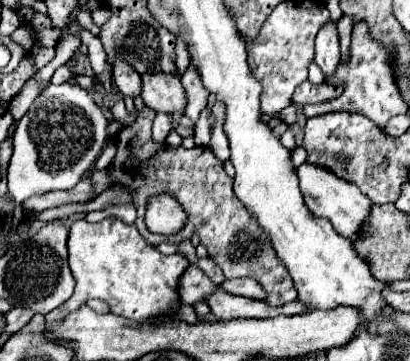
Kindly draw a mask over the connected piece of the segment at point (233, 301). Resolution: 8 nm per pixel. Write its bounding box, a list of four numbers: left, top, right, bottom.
[206,289,306,321]

